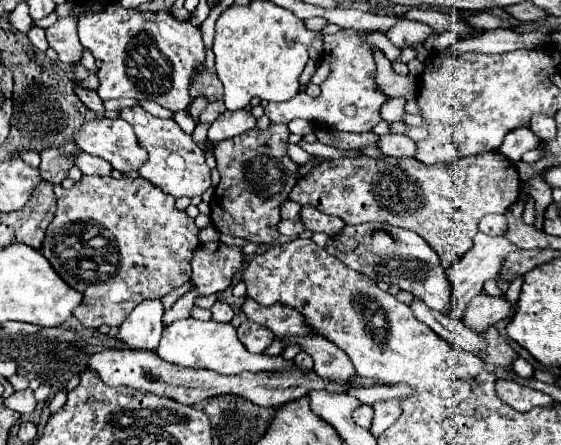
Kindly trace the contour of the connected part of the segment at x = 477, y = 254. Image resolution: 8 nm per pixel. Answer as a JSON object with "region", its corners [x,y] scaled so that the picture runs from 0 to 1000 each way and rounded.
{"region":[[[850,521],[850,530],[843,535],[843,557],[807,602],[797,607],[797,625],[800,625],[800,638],[804,638],[804,674],[800,674],[800,697],[793,706],[800,715],[822,719],[836,674],[861,656],[865,629],[875,629],[875,625],[886,620],[886,611],[889,611],[889,602],[893,602],[893,593],[900,584],[900,571],[907,571],[914,562],[922,562],[922,553],[914,553],[900,530],[879,535],[879,530]]]}

